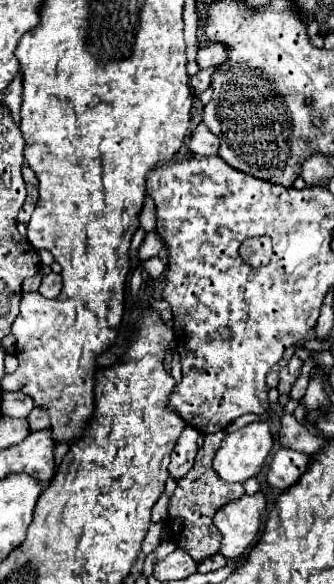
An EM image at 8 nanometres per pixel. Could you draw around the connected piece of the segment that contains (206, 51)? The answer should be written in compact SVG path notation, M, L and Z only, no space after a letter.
M210 44L210 46L204 46L198 50L198 56L196 56L196 62L198 66L204 70L204 68L212 68L212 66L218 66L226 60L226 48L220 44Z

